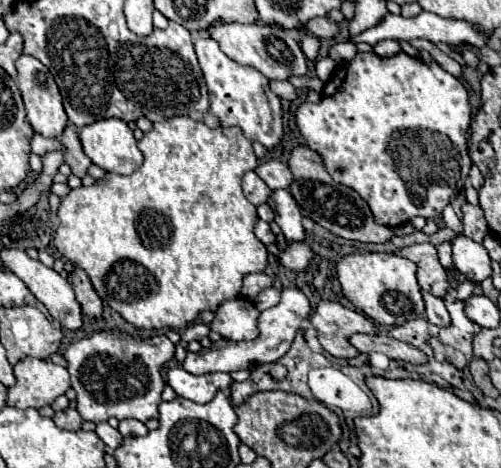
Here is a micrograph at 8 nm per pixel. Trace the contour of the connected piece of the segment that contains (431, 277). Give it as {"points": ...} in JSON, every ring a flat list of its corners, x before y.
{"points":[[431,243,403,247,399,251,399,255,407,257,409,261,413,261,417,265,417,281,419,281,421,289,425,289,437,297,445,297,445,293,449,289,449,275,443,269,443,265,439,263,437,251]]}

